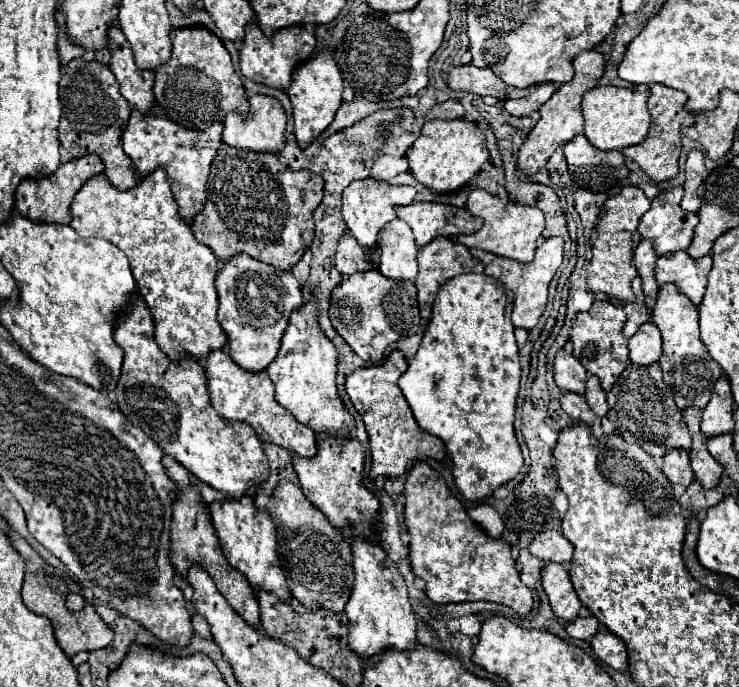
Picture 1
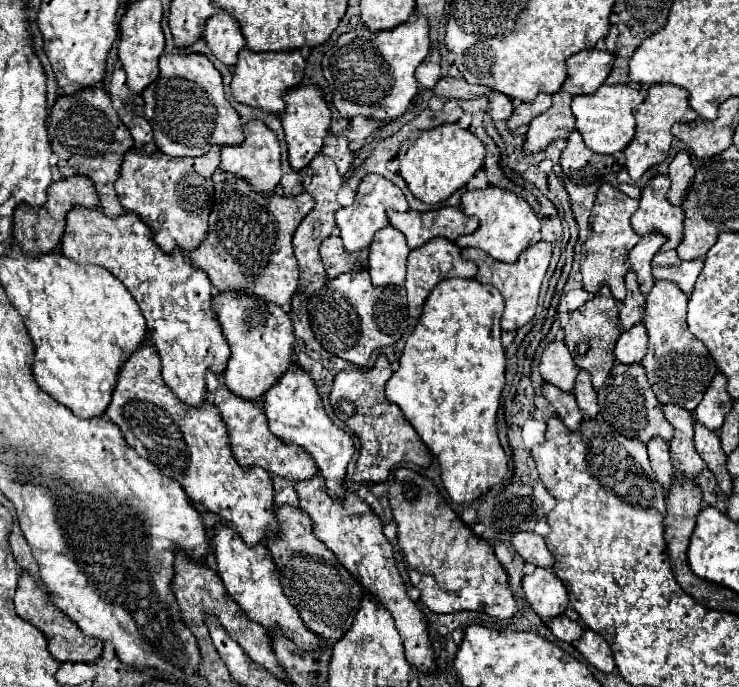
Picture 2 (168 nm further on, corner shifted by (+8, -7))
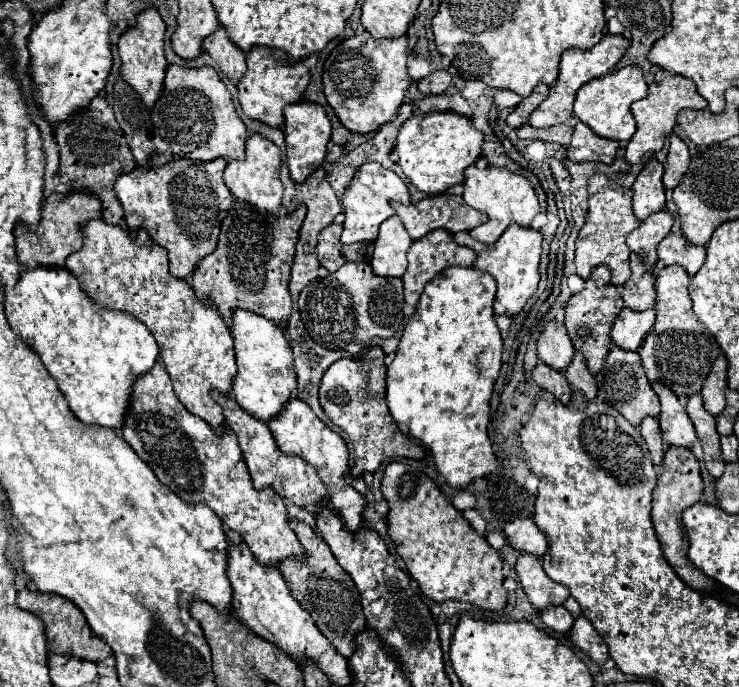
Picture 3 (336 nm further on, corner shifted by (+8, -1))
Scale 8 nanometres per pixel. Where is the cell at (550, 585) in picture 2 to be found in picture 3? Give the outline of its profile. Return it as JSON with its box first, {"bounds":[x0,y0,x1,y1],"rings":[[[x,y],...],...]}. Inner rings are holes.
{"bounds":[516,555,570,609],"rings":[[[520,555],[516,561],[516,575],[518,581],[528,597],[528,601],[536,609],[544,609],[548,605],[562,605],[570,593],[564,585],[552,583],[550,577],[542,569],[542,559],[534,555]]]}

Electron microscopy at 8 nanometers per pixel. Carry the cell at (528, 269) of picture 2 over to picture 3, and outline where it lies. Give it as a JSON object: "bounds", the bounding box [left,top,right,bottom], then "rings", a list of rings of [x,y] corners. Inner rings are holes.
{"bounds":[454,225,542,317],"rings":[[[510,225],[494,245],[484,245],[484,243],[474,241],[468,231],[456,233],[454,239],[458,245],[474,249],[478,255],[478,259],[474,261],[474,267],[490,273],[496,279],[498,291],[496,291],[496,299],[494,299],[494,313],[508,315],[508,317],[514,317],[516,313],[520,313],[522,307],[526,305],[526,301],[534,295],[538,281],[540,281],[538,263],[540,263],[540,251],[542,251],[542,233],[534,231],[530,227]]]}

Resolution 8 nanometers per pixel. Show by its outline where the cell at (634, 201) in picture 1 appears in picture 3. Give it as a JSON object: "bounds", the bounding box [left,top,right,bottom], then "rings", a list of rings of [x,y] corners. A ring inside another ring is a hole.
{"bounds":[576,173,640,285],"rings":[[[598,173],[588,179],[588,215],[576,239],[576,271],[582,279],[598,265],[608,265],[612,271],[612,285],[624,285],[630,277],[630,249],[626,237],[640,225],[632,211],[632,191],[616,185],[606,175]]]}

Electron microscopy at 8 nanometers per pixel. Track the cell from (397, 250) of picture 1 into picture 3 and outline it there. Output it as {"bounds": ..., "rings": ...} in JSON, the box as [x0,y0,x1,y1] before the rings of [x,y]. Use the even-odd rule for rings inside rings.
{"bounds":[372,215,412,277],"rings":[[[398,215],[386,219],[380,225],[380,235],[374,241],[372,269],[382,277],[402,277],[406,271],[406,251],[412,245],[412,237],[404,229]]]}

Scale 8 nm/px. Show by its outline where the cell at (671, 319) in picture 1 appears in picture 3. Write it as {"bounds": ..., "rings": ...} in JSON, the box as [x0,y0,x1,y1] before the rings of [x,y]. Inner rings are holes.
{"bounds":[640,265,722,401],"rings":[[[670,265],[658,271],[656,275],[656,323],[640,345],[640,359],[650,381],[662,381],[668,389],[672,389],[680,401],[686,401],[690,395],[702,389],[702,383],[722,353],[716,339],[708,329],[696,319],[692,311],[692,301],[688,295],[690,277],[680,265]]]}

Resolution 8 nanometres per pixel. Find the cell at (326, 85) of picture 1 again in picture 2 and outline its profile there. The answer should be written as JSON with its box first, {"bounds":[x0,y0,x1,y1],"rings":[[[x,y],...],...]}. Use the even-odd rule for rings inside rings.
{"bounds":[282,85,330,171],"rings":[[[306,85],[306,87],[294,87],[284,93],[286,109],[282,115],[282,127],[286,133],[286,145],[288,145],[288,159],[294,171],[300,171],[306,167],[314,155],[320,153],[322,141],[328,135],[330,129],[330,109],[324,101],[324,93],[318,85]]]}

